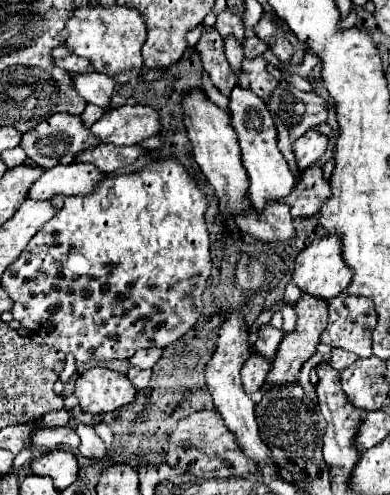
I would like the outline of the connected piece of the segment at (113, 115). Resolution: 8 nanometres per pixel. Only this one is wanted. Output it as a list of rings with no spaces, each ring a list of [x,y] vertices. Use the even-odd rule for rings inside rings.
[[[123,104],[119,108],[107,110],[93,126],[93,134],[105,144],[137,144],[161,128],[159,116],[149,106],[141,104]]]

